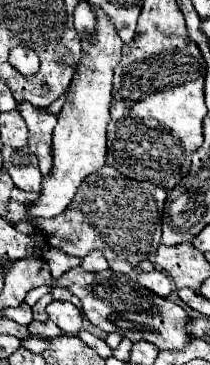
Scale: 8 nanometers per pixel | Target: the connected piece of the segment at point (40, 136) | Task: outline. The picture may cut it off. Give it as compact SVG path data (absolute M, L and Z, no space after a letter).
M17 103L17 111L29 127L29 149L39 157L39 169L43 175L49 175L53 167L51 153L51 135L57 123L57 115L47 109L37 109L31 103Z

